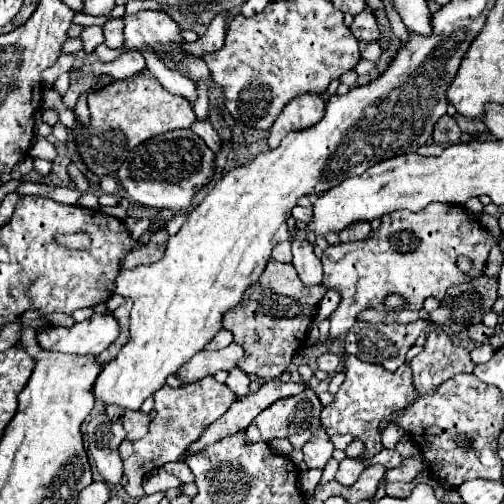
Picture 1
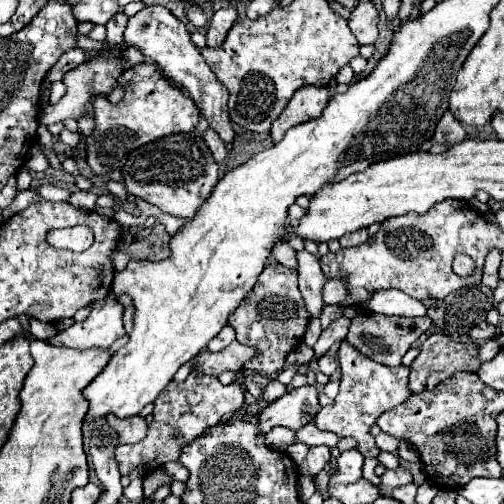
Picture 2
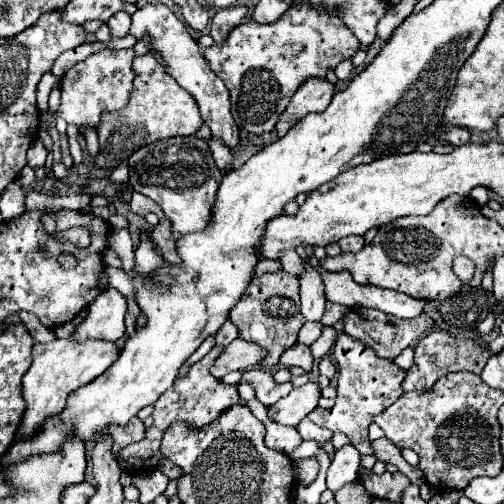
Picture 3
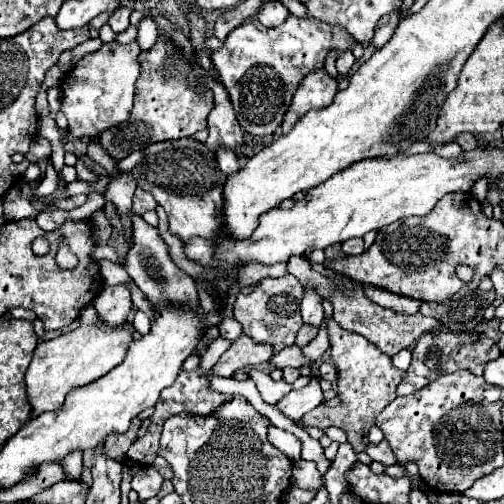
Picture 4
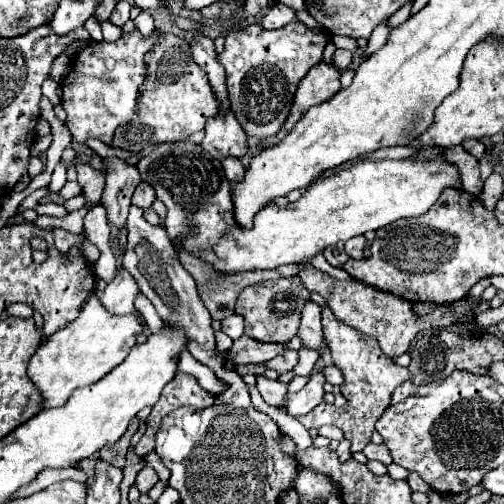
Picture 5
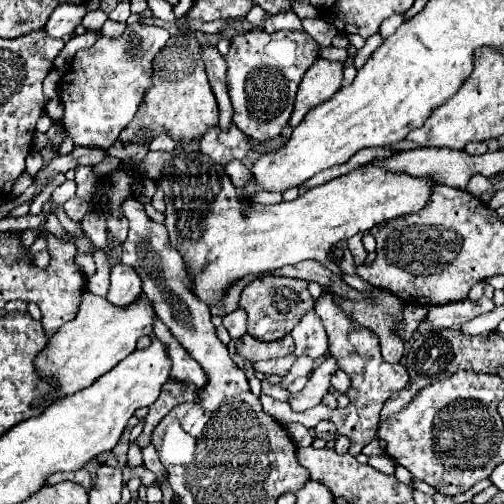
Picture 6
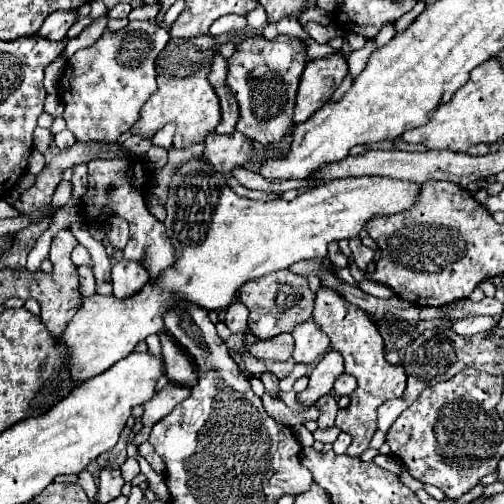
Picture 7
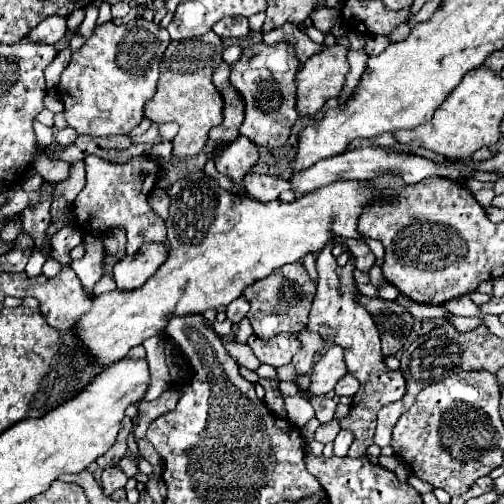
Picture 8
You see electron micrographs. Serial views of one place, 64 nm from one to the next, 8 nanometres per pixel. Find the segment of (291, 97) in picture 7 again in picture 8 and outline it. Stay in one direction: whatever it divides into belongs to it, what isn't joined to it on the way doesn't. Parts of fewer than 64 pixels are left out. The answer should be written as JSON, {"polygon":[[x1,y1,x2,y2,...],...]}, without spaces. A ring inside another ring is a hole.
{"polygon":[[256,42,248,48,242,48,240,60,230,64,230,84,244,100,244,122,240,126,242,136,264,148,280,148,288,142,290,130,298,118,296,74,300,68,302,64,296,60,292,44,280,42,276,46,266,46]]}

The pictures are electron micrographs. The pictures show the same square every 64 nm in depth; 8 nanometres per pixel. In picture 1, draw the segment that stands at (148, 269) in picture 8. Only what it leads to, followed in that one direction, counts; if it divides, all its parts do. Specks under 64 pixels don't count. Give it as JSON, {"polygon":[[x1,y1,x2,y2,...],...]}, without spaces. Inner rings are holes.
{"polygon":[[106,314,78,322,66,332,64,326,48,326,36,332,36,340,44,350,84,356,84,354,100,354,116,340,118,334,120,326,116,318]]}

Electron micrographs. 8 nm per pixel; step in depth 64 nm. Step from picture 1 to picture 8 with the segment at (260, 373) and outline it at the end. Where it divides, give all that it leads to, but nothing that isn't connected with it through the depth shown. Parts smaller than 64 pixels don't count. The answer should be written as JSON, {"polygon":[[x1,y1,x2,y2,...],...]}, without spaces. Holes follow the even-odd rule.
{"polygon":[[300,262,286,264,284,268,274,270,270,276,256,280,242,292,242,296,250,302,248,320,254,328,254,334,264,340,274,338,280,332,298,334,308,324,308,312,314,294,316,294,316,284,312,284,306,268]]}

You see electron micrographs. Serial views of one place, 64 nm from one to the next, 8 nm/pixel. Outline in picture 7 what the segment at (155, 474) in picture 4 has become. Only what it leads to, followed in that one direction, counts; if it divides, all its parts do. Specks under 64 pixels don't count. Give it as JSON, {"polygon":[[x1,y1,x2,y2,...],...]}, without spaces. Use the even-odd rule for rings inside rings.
{"polygon":[[128,458,124,464,122,464,122,478,126,480,126,482,130,482,134,476,138,476,140,474,140,466,138,466,138,462,134,460,134,458]]}

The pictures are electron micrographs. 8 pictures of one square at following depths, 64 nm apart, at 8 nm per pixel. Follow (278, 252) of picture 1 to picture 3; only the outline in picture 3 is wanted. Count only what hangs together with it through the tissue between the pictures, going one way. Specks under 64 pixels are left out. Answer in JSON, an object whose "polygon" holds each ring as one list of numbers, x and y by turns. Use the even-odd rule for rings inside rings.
{"polygon":[[288,250,288,252,280,252,280,262,282,268,294,276,300,276,304,270,304,262,302,258,296,254,296,250]]}

